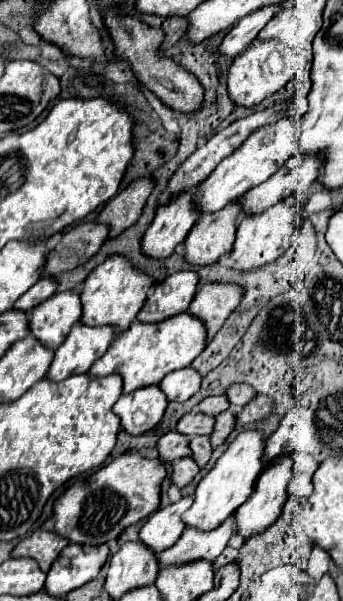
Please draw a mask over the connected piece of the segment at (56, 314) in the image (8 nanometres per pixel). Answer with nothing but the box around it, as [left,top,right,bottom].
[29,291,81,351]

